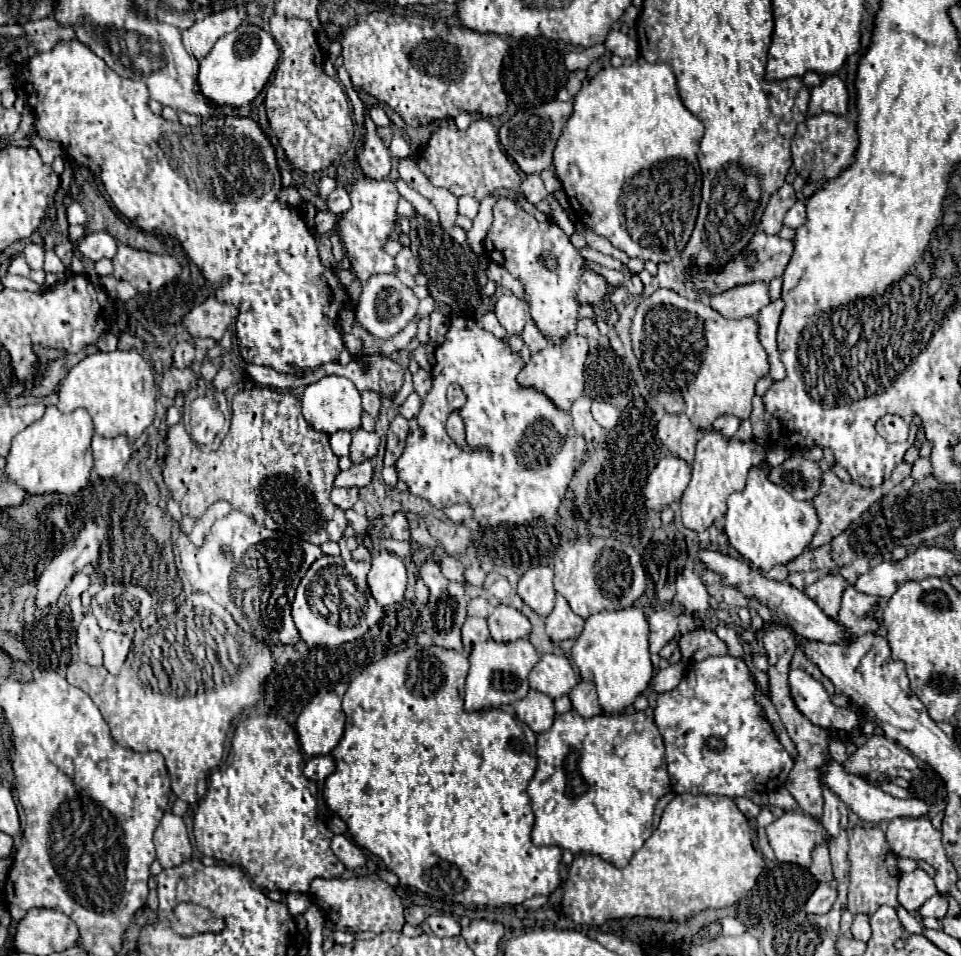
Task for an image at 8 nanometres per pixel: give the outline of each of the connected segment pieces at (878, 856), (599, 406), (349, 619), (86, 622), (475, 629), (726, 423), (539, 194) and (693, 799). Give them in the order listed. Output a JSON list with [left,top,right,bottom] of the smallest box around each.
[[848,828,898,914],[592,400,620,430],[292,556,384,646],[76,614,102,666],[462,618,490,650],[713,416,740,438],[520,174,548,204],[562,794,764,926]]

